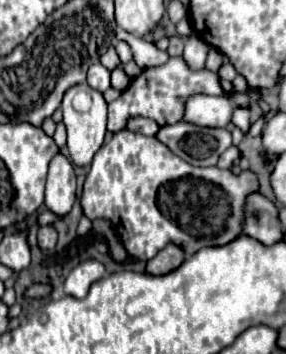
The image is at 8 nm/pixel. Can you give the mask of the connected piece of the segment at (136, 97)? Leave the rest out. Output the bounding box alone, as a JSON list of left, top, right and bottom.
[107,58,231,132]

